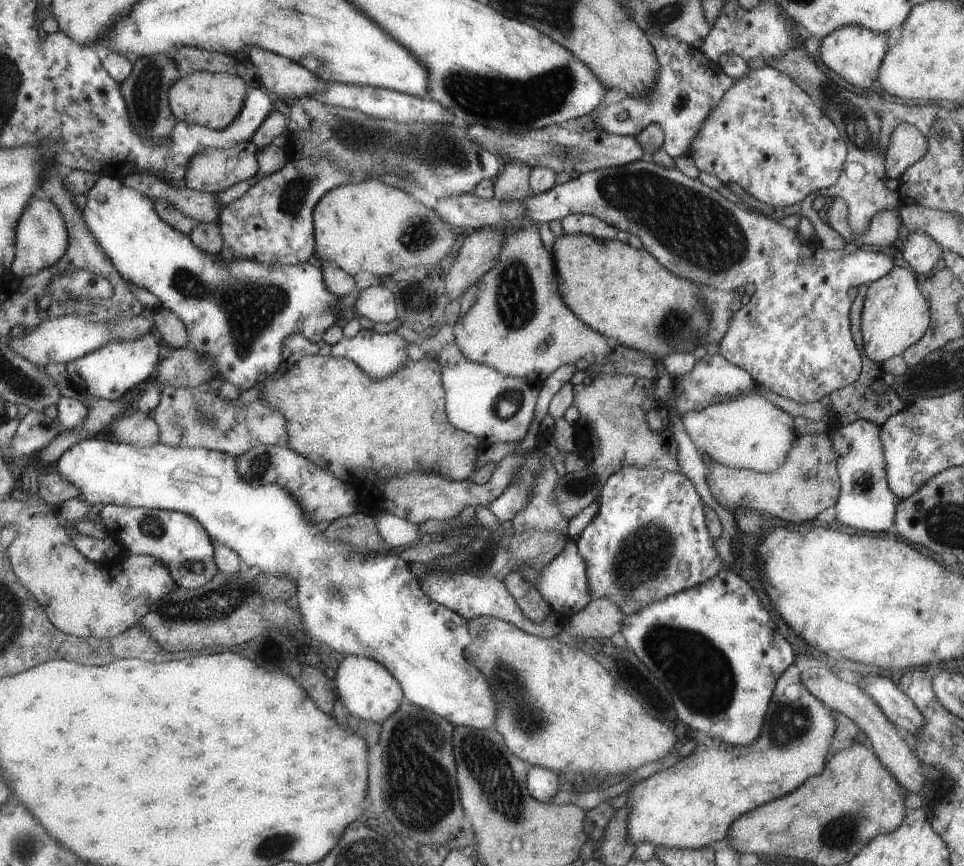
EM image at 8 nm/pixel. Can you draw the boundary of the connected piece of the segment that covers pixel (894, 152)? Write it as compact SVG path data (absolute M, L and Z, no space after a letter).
M901 123L887 138L885 174L888 179L899 179L909 166L920 161L929 150L929 139L918 127Z

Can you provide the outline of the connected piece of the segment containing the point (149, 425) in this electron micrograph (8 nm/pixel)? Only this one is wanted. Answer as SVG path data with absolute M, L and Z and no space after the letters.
M139 410L128 418L116 421L109 431L118 441L137 447L151 447L160 442L158 423Z

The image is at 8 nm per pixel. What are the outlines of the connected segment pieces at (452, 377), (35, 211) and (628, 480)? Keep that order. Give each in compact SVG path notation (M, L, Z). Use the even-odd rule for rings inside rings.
M456 343L447 345L435 358L441 363L449 421L461 431L479 438L482 448L495 442L522 440L534 416L540 384L529 378L506 377L494 367L470 362Z
M34 197L30 201L20 219L17 237L17 257L12 272L18 277L27 277L54 266L66 256L71 245L71 232L65 214L53 200L40 197Z
M625 467L616 474L613 474L613 476L605 482L598 496L601 502L599 511L585 526L585 529L582 530L578 538L575 539L582 558L588 563L589 593L593 599L602 597L609 598L618 606L627 599L638 601L644 606L650 605L656 601L662 601L673 594L681 593L683 590L686 590L686 588L693 588L694 585L702 585L721 572L722 562L720 562L720 556L718 556L718 552L716 552L716 548L714 548L714 538L710 540L710 532L708 532L708 526L706 526L706 516L704 516L704 505L706 504L702 498L698 496L699 492L696 492L696 489L697 488L692 486L692 480L682 472L671 473L670 471L651 468Z

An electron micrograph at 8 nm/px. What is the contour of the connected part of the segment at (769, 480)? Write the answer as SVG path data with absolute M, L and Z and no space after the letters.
M826 432L805 436L798 434L793 440L792 448L788 451L785 461L773 473L727 467L712 460L706 462L708 464L707 483L714 498L729 512L732 512L734 517L735 510L743 508L758 511L760 514L769 512L776 518L800 524L805 520L815 519L826 508L836 505L841 496L841 477L837 469L836 448L833 446L833 439L830 439Z

